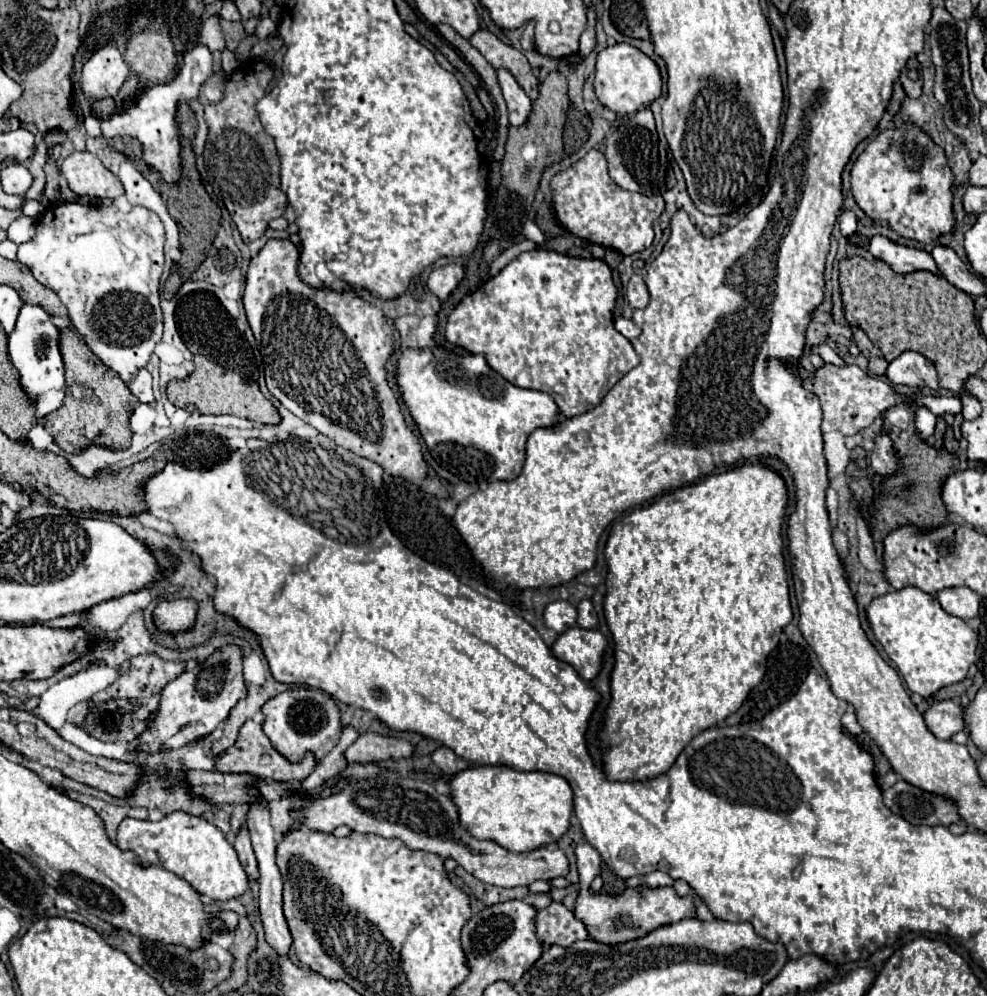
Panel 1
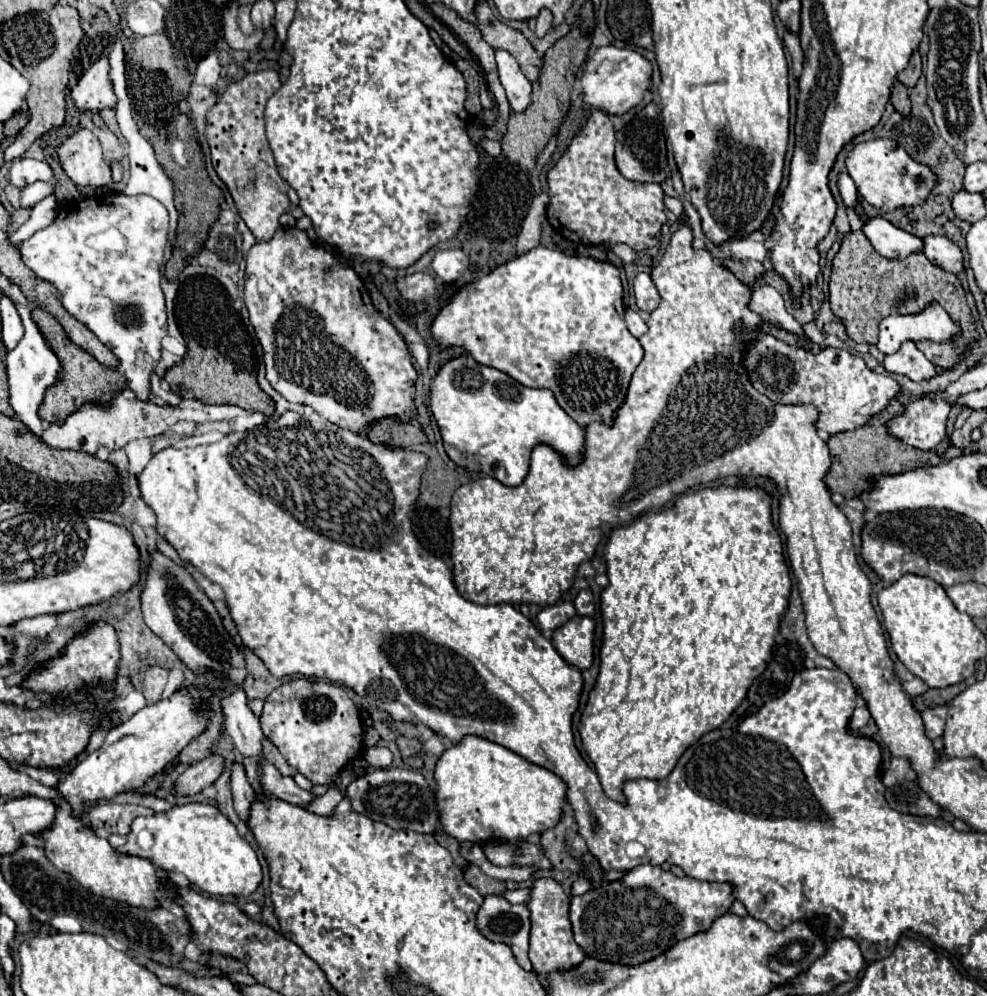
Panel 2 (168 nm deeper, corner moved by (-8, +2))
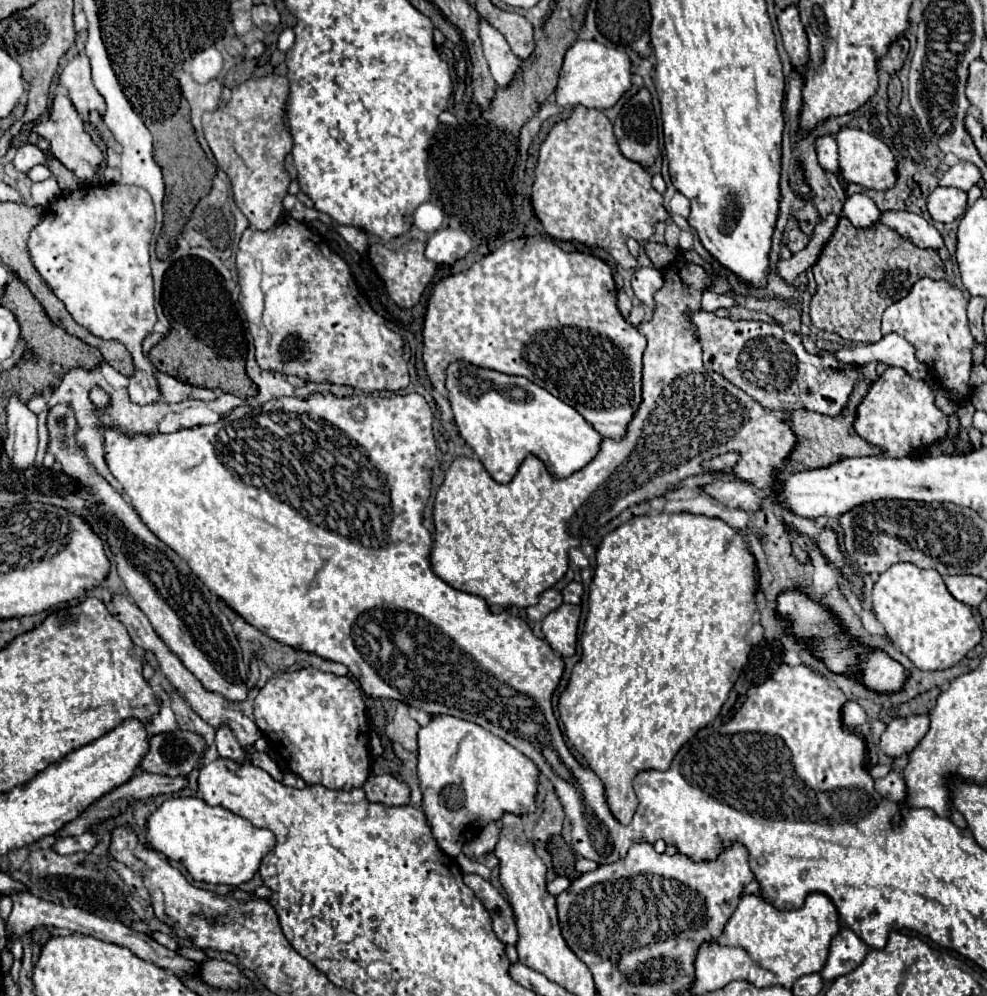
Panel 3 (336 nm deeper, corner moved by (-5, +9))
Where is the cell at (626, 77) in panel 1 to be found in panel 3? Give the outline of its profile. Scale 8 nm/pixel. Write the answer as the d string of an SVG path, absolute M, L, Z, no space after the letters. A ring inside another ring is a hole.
M576 41L566 57L556 87L558 105L584 105L594 109L608 109L618 103L618 99L632 87L632 63L630 57L616 47L606 47L598 41Z

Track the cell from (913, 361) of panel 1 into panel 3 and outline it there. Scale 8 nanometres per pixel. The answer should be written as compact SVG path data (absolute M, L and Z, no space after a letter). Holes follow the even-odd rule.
M894 333L884 335L878 343L872 343L872 345L854 347L850 351L836 351L836 359L844 363L854 363L854 365L882 361L890 367L902 367L916 379L932 377L932 369L916 357L916 349L912 349L912 345L904 341L904 337Z

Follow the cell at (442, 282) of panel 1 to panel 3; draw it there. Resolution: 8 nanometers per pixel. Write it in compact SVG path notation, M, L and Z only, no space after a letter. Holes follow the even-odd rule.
M438 229L426 243L426 257L436 265L454 265L472 249L472 241L464 231Z

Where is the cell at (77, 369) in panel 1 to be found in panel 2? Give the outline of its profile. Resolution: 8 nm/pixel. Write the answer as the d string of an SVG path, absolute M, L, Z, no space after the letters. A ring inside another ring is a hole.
M33 308L31 318L35 320L35 324L39 326L39 330L41 330L43 338L47 340L49 348L55 352L55 356L61 362L59 380L57 380L57 384L53 384L53 386L47 388L45 398L43 398L43 402L39 406L41 420L57 422L59 424L59 420L63 420L63 416L67 416L67 412L73 412L79 404L83 404L83 400L95 400L95 396L103 396L103 400L107 400L107 396L111 396L111 392L119 392L119 388L127 388L125 378L117 370L103 366L91 354L87 354L85 350L81 350L79 346L75 346L67 338L67 334L63 332L61 324L49 312L45 312L41 308Z

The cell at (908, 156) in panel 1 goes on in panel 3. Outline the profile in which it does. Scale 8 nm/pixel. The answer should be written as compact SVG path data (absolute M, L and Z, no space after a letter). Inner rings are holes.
M850 127L840 129L836 141L840 155L840 175L848 183L856 183L874 191L888 191L892 189L892 185L896 185L896 157L888 149L888 145L884 145L884 141L880 141L878 137L866 131L850 129Z

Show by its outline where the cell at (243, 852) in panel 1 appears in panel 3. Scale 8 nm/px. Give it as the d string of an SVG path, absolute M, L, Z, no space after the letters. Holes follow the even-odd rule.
M226 727L216 729L216 749L218 749L218 755L222 759L230 759L230 761L236 761L236 763L246 761L246 755L244 755L240 743L232 735L232 731L226 729Z

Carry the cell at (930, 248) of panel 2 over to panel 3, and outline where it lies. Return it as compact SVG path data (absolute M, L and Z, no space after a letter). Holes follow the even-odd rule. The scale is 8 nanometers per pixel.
M888 211L888 213L882 213L882 223L892 227L894 231L898 231L904 239L914 243L916 247L936 249L936 251L944 247L944 239L940 235L940 231L916 213L908 213L908 211L892 213L892 211Z

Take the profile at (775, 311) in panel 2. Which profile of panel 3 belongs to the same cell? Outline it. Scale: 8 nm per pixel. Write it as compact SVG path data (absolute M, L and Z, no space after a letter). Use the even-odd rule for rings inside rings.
M706 291L702 297L702 309L710 311L710 313L714 313L716 309L722 309L722 307L728 309L732 305L734 305L734 299L730 295L718 295L714 291Z

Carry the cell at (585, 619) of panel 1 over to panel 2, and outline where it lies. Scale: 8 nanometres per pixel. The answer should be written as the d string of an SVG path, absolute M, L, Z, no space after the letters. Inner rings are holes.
M581 590L577 598L573 600L575 610L579 616L593 616L595 614L595 604L593 604L593 594L591 590Z

